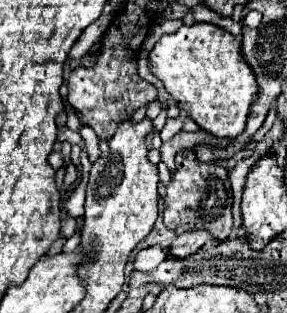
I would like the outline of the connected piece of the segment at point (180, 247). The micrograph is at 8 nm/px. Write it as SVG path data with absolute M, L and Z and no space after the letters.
M187 231L183 235L179 235L173 245L169 247L171 251L171 257L187 257L195 251L199 251L207 241L215 241L215 237L211 235L211 231Z

